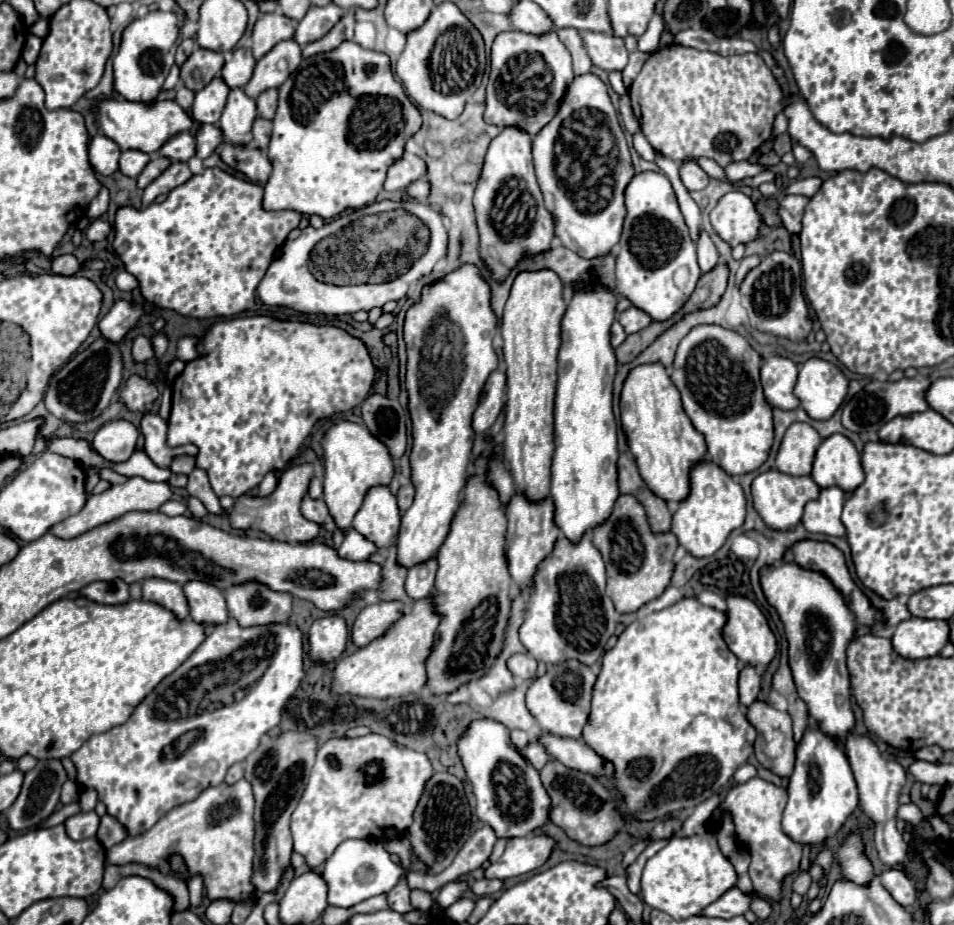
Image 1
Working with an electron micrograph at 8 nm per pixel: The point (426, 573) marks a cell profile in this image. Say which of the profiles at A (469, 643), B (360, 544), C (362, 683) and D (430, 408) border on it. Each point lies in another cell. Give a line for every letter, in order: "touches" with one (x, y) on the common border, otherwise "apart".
A: touches (435, 577)
B: apart
C: touches (421, 598)
D: touches (421, 562)

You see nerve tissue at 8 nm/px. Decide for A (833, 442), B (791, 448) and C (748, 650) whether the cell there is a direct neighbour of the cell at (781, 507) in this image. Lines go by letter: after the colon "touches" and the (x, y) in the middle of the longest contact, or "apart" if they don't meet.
A: touches (815, 482)
B: touches (790, 474)
C: apart

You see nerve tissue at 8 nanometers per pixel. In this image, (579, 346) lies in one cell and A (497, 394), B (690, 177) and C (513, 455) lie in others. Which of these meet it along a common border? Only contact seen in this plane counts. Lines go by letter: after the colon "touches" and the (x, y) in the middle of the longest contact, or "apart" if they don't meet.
A: apart
B: apart
C: touches (554, 398)

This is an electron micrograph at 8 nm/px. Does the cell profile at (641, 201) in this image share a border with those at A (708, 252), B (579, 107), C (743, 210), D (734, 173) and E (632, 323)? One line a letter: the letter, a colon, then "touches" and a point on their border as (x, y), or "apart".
A: touches (697, 259)
B: touches (625, 211)
C: apart
D: apart
E: touches (643, 311)

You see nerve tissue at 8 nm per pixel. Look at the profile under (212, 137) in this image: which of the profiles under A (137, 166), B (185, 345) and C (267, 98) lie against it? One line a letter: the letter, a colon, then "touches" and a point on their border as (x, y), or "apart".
A: apart
B: apart
C: apart

